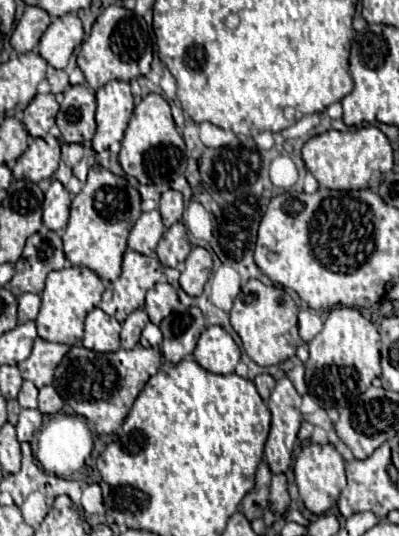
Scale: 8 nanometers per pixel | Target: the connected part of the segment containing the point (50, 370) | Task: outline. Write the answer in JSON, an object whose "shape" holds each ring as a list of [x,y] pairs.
{"shape":[[[36,338],[30,358],[26,358],[24,362],[18,364],[22,378],[34,382],[38,388],[52,384],[54,370],[60,364],[60,360],[66,356],[68,348],[72,348],[72,346],[54,344],[54,342],[46,342],[42,338]]]}

